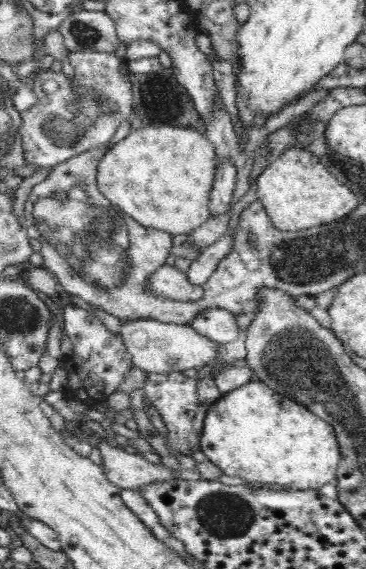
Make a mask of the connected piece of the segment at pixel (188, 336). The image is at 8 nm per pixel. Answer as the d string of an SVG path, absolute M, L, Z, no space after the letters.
M139 318L123 322L121 332L127 351L131 353L135 366L147 373L169 373L169 371L187 371L203 369L212 365L217 369L226 356L217 354L217 342L207 338L190 324L159 322L155 319Z

